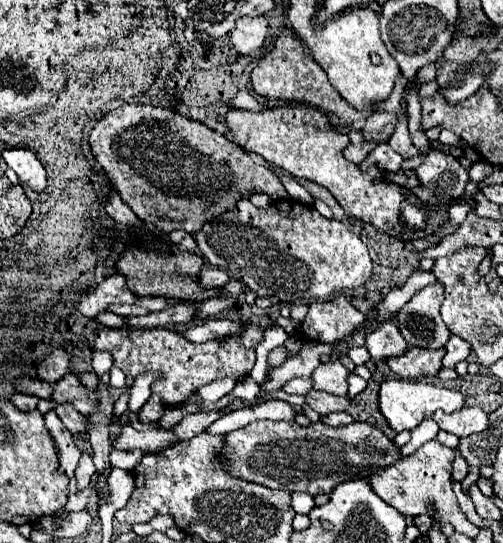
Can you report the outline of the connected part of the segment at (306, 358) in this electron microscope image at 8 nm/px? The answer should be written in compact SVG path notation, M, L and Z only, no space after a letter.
M304 343L300 349L300 353L296 357L288 357L284 365L276 367L276 371L272 371L272 379L270 383L262 389L260 397L266 391L276 391L282 389L282 385L292 379L292 377L308 377L314 369L321 363L322 354L329 354L335 351L336 347L332 344L325 343Z

